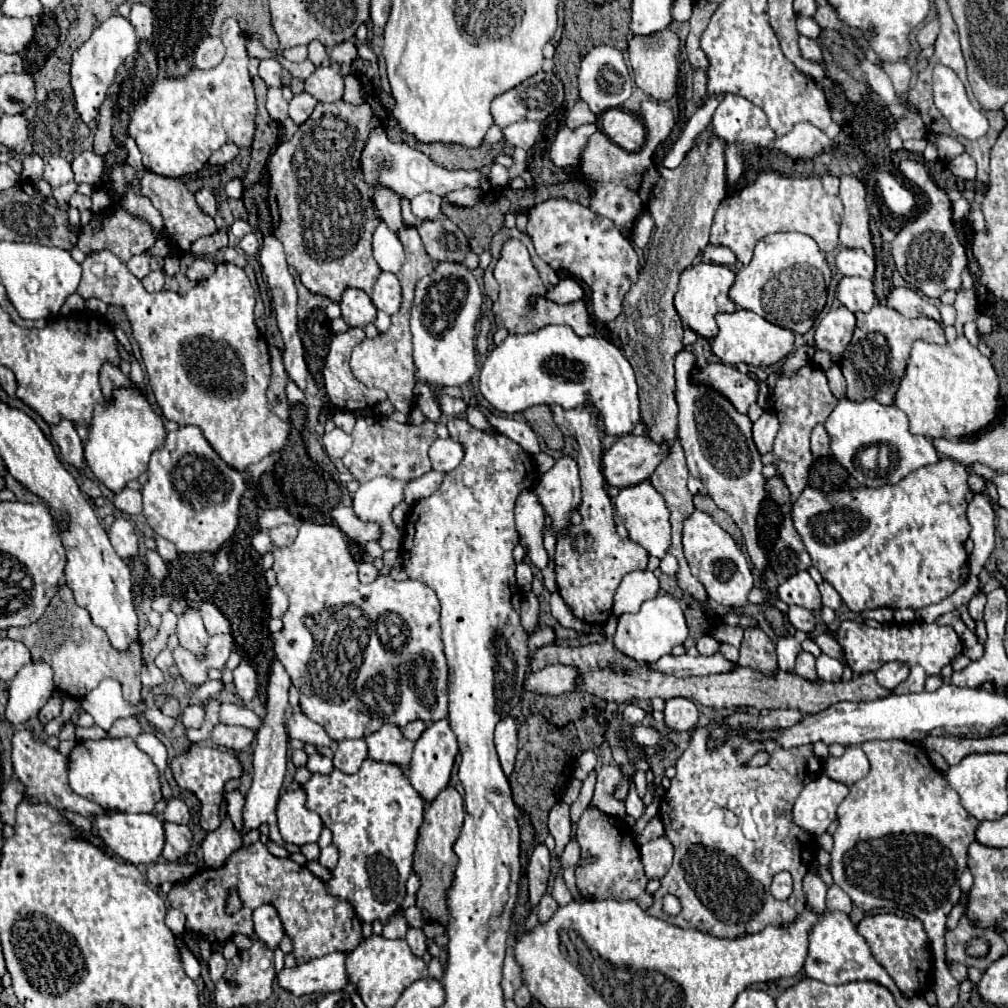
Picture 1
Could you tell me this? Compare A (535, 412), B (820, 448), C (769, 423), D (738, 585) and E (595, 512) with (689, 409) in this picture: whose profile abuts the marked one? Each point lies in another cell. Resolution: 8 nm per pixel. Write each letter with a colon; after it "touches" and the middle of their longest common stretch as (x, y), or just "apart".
A: apart
B: apart
C: touches (753, 439)
D: touches (747, 556)
E: apart

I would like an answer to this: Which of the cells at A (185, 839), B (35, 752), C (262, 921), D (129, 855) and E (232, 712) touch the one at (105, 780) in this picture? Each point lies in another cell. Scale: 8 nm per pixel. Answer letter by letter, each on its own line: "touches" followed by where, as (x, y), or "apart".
A: apart
B: touches (80, 794)
C: apart
D: touches (129, 812)
E: apart

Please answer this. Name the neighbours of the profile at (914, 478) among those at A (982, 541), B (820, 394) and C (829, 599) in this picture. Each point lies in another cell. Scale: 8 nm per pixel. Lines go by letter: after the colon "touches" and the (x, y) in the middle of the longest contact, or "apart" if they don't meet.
A: touches (967, 519)
B: touches (799, 495)
C: touches (834, 588)

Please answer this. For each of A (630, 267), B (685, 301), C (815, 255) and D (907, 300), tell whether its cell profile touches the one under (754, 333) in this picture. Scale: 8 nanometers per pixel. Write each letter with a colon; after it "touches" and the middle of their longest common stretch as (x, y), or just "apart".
A: apart
B: touches (717, 323)
C: touches (766, 320)
D: apart

